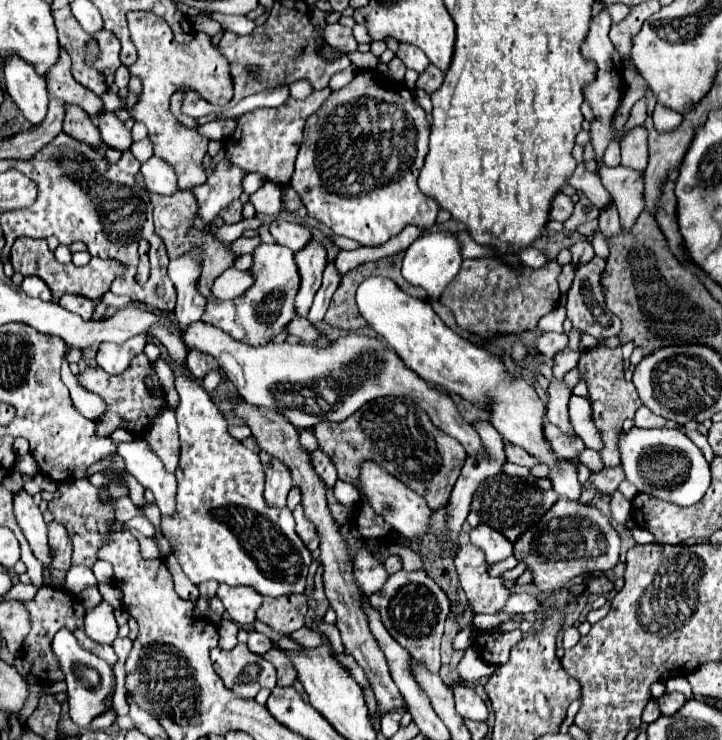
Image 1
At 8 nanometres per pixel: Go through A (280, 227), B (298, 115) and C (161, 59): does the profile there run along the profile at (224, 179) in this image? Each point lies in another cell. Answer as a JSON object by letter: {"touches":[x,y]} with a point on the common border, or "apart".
{"A":"apart","B":{"touches":[236,165]},"C":{"touches":[200,184]}}

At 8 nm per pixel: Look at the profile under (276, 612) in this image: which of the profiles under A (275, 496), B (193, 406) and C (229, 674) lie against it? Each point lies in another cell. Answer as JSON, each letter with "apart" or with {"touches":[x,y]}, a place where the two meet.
{"A":"apart","B":{"touches":[283,595]},"C":"apart"}

